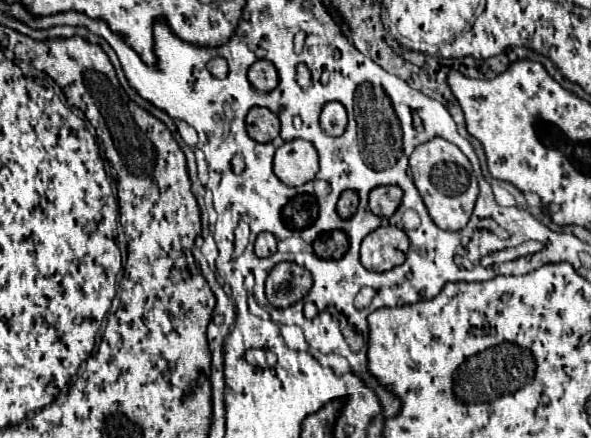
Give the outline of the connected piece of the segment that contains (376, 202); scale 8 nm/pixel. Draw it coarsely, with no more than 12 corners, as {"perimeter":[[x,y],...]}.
{"perimeter":[[377,186],[369,208],[379,218],[391,218],[401,206],[399,186]]}

